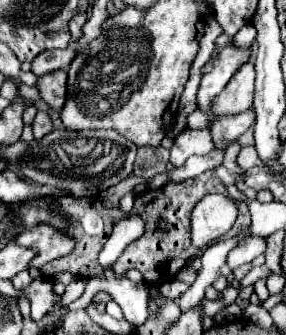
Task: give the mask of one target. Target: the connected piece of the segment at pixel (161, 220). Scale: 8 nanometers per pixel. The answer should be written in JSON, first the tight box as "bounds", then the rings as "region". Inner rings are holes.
{"bounds":[113,169,227,283],"region":[[[209,169],[201,173],[197,179],[189,179],[185,183],[177,185],[165,185],[157,191],[147,191],[135,197],[133,213],[137,213],[141,219],[145,219],[145,233],[133,241],[123,255],[115,261],[113,269],[117,275],[123,275],[127,269],[137,269],[143,273],[143,279],[149,283],[167,283],[177,277],[177,273],[187,265],[187,261],[201,253],[199,247],[191,243],[191,225],[189,215],[193,207],[201,201],[201,197],[209,193],[223,193],[227,195],[225,185],[217,179],[217,175]]]}

